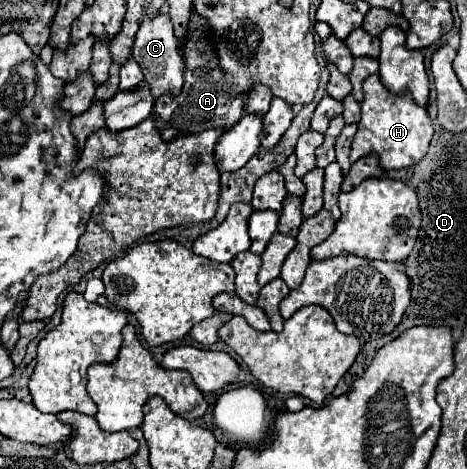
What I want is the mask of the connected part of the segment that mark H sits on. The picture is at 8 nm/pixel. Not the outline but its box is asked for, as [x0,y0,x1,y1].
[349,74,433,170]

